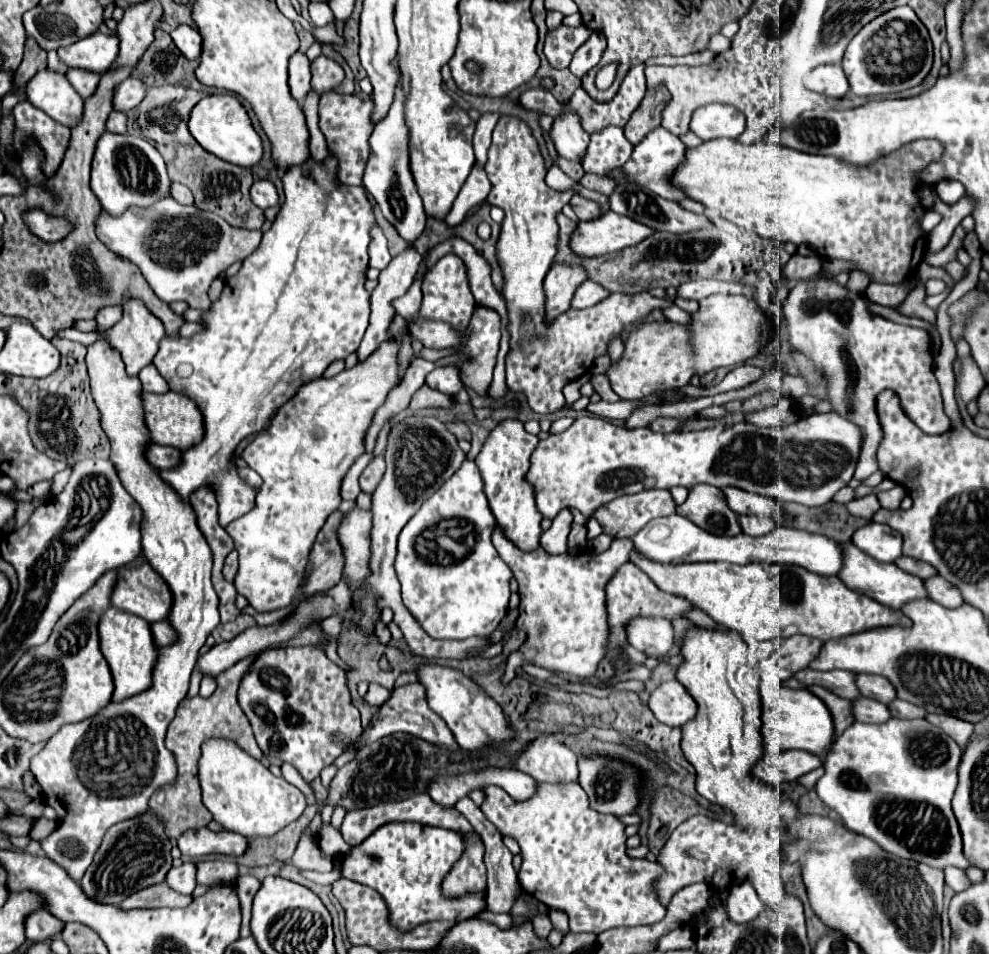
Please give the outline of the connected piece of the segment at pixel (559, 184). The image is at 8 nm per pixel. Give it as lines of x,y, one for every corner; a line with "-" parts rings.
552,165
552,167
548,169
546,183
548,183
552,189
564,189
564,183
574,183
574,181
570,181
570,179
560,171
558,165

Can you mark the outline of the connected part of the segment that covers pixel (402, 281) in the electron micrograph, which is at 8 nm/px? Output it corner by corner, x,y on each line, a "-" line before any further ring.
408,247
408,251
402,251
400,255
396,255
396,257
390,261
390,265
388,265
384,271
380,271
378,287
374,289
374,293
372,293
372,297
370,297
370,309
372,309
372,313
370,313
370,325
368,325
366,335
364,335
364,339
362,339
362,343
360,343
358,351
356,351
358,361
364,361
366,357
370,357
370,353
374,353
374,349
378,349
378,345
380,345
382,341
388,341
388,339
390,339
388,327
390,327
392,319
396,317
394,307
392,307
392,301
398,299
398,297
402,297
402,293
406,293
406,289
410,289
410,285
412,285
412,281
414,281
414,275
416,275
416,271
418,271
420,259
422,259
422,257
416,253
416,249
414,249
414,247

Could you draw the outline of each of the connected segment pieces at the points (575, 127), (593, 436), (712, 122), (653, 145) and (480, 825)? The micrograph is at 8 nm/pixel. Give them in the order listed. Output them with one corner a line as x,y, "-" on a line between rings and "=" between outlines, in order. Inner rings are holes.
568,101
562,103
564,103
564,111
558,117
554,117
554,125
548,131
548,135
554,141
558,155
572,161
582,161
590,135
582,129
580,117
566,105
=
814,413
814,415
808,415
808,417
802,417
800,421
792,423
790,427
786,427
784,431
778,431
778,429
772,429
772,427
754,427
754,425
748,425
748,423
736,423
732,427
712,427
712,429
704,429
704,431
688,431
688,433
682,433
682,431
676,431
676,433
654,433
650,431
648,427
640,427
640,429
624,429
620,425
612,425
600,417
578,417
574,421
574,425
570,429
566,429
564,433
558,433
558,435
550,435
546,441
540,441
536,451
532,453
532,465
530,465
530,471
528,471
528,481
534,485
534,493
536,493
536,505
538,505
538,511
542,513
543,518
550,520
554,519
560,509
566,509
566,507
574,507
578,509
582,515
590,517
594,509
598,509
600,505
606,505
608,501
620,497
620,495
630,495
630,493
638,493
642,489
670,489
674,485
680,485
680,487
692,487
696,483
708,483
708,485
714,485
714,487
738,487
738,489
744,489
744,491
752,491
752,493
758,493
762,495
766,491
768,497
774,497
774,499
780,499
780,501
792,501
792,503
800,503
800,505
806,505
806,507
820,507
820,505
826,505
832,501
832,497
850,483
850,479
854,477
854,469
856,469
856,463
858,463
858,453
860,453
860,445
862,445
862,429
858,429
858,425
854,425
852,421
846,421
846,417
840,417
838,413
-
792,489
792,499
788,497
786,499
786,493
=
710,103
694,111
690,129
704,141
726,137
736,139
744,131
744,115
726,103
=
658,127
658,129
650,131
638,145
634,145
632,157
630,157
630,161
626,161
626,165
624,165
626,177
624,177
624,179
618,179
618,181
620,181
620,183
640,183
640,185
652,189
654,193
658,193
658,195
664,197
664,199
672,199
672,201
686,199
686,195
684,195
680,189
676,189
676,187
670,185
670,177
672,177
674,169
676,169
676,167
682,163
682,159
684,159
684,151
686,151
684,143
682,143
674,133
670,133
670,131
664,129
664,127
=
470,797
460,799
454,807
470,821
470,825
474,827
474,831
480,835
480,839
482,839
484,845
486,845
484,863
486,863
486,869
488,869
488,891
486,891
486,905
488,905
488,909
494,911
494,913
508,913
510,907
512,907
514,901
516,901
518,887
520,887
518,877
516,877
516,871
514,871
514,867
512,867
512,853
510,853
508,847
502,843
500,831
484,817
484,813
478,809
478,805
474,805
474,801
472,801

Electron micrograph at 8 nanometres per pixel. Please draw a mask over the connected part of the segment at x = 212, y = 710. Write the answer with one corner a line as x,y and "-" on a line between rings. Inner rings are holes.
256,655
248,657
248,659
242,659
236,665
232,665
230,669
222,671
216,677
218,689
208,699
186,697
186,699
182,699
182,703
176,709
176,717
172,719
172,723
168,727
168,733
166,733
166,749
176,759
178,777
174,781
174,785
166,785
166,801
162,805
156,803
156,801
150,801
150,809
154,809
158,815
162,815
164,825
166,825
166,833
168,833
170,839
176,839
180,833
184,833
188,829
206,827
212,821
210,811
202,803
200,783
198,783
198,759
200,759
200,745
202,745
204,739
208,739
208,737
232,739
238,745
242,745
242,749
246,753
250,753
254,759
262,759
264,757
264,753
256,745
252,727
250,727
244,711
240,709
238,701
236,701
240,679
244,677
246,669
254,663
254,659
256,659

